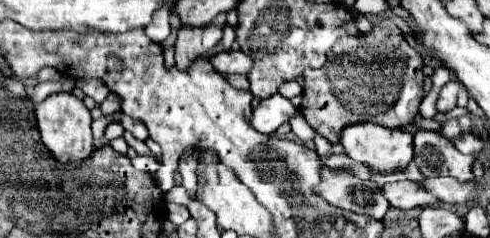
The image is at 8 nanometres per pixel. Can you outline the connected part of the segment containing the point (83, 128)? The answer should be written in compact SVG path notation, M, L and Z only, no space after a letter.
M55 93L49 95L45 101L37 103L35 107L35 117L37 117L37 129L41 135L41 141L45 147L53 153L53 157L65 165L69 161L83 161L91 157L93 153L93 133L91 133L91 113L71 93Z

